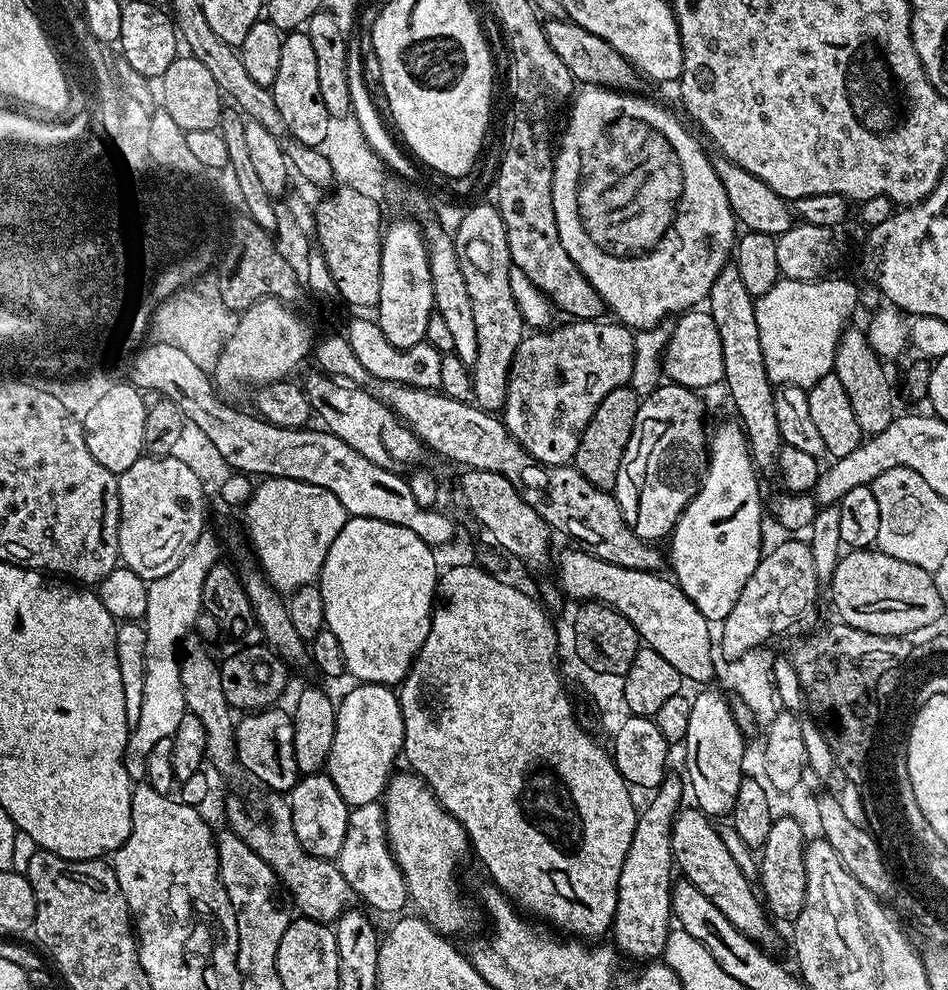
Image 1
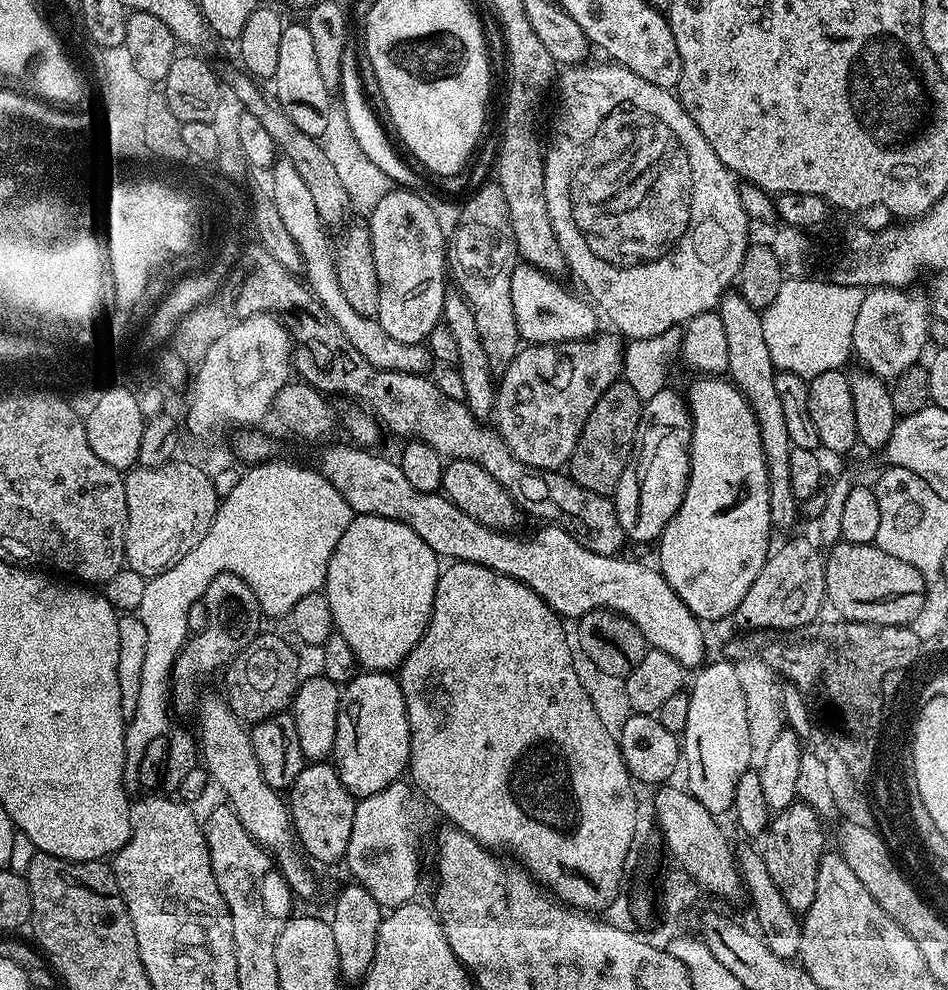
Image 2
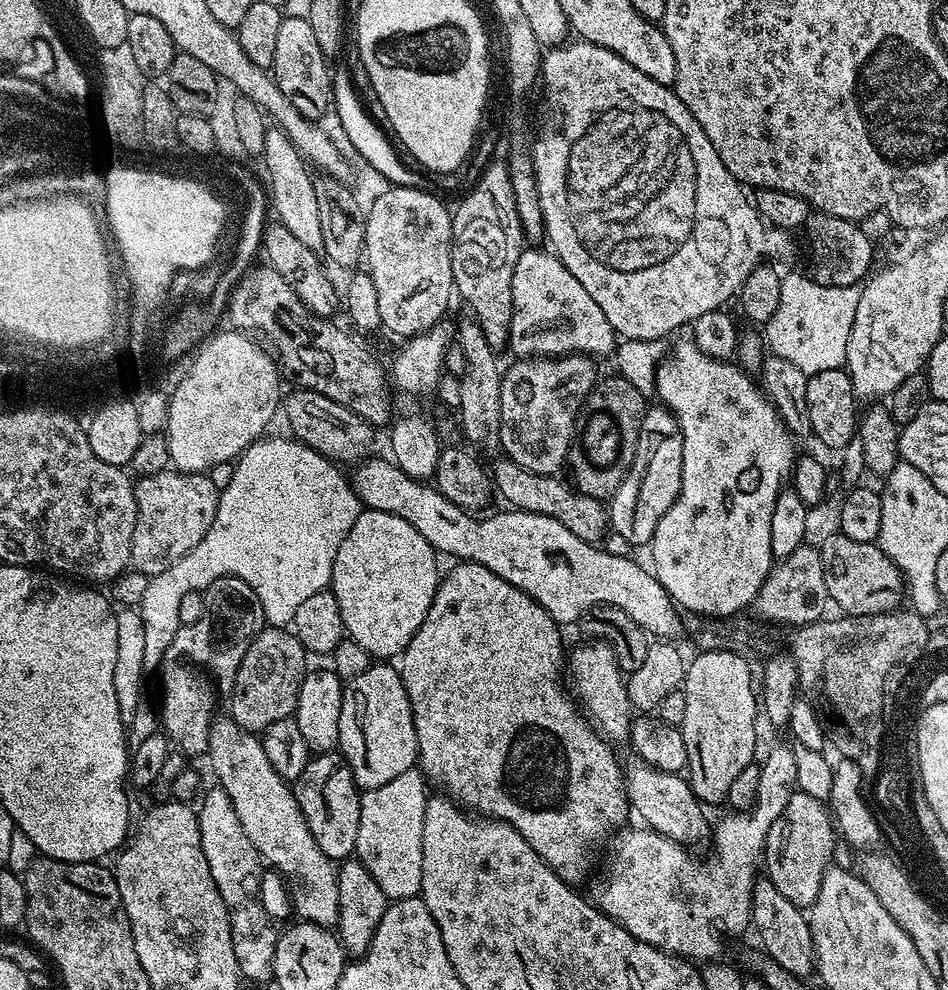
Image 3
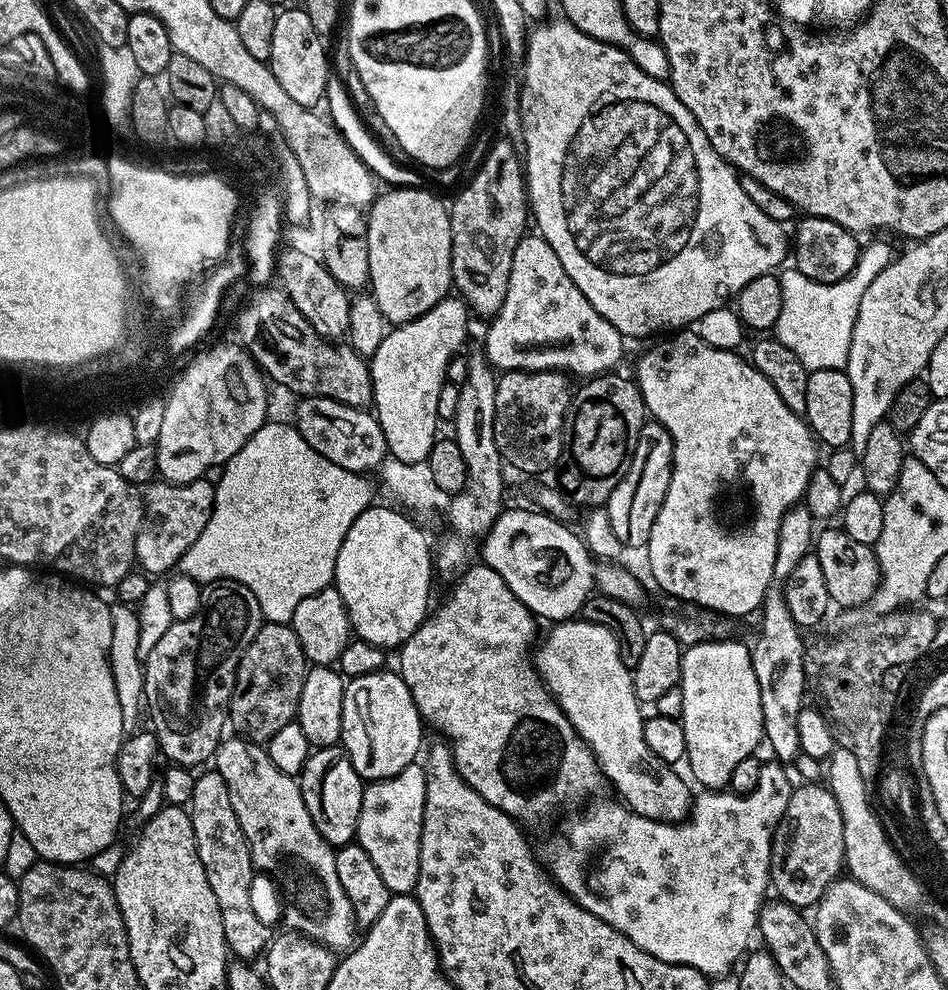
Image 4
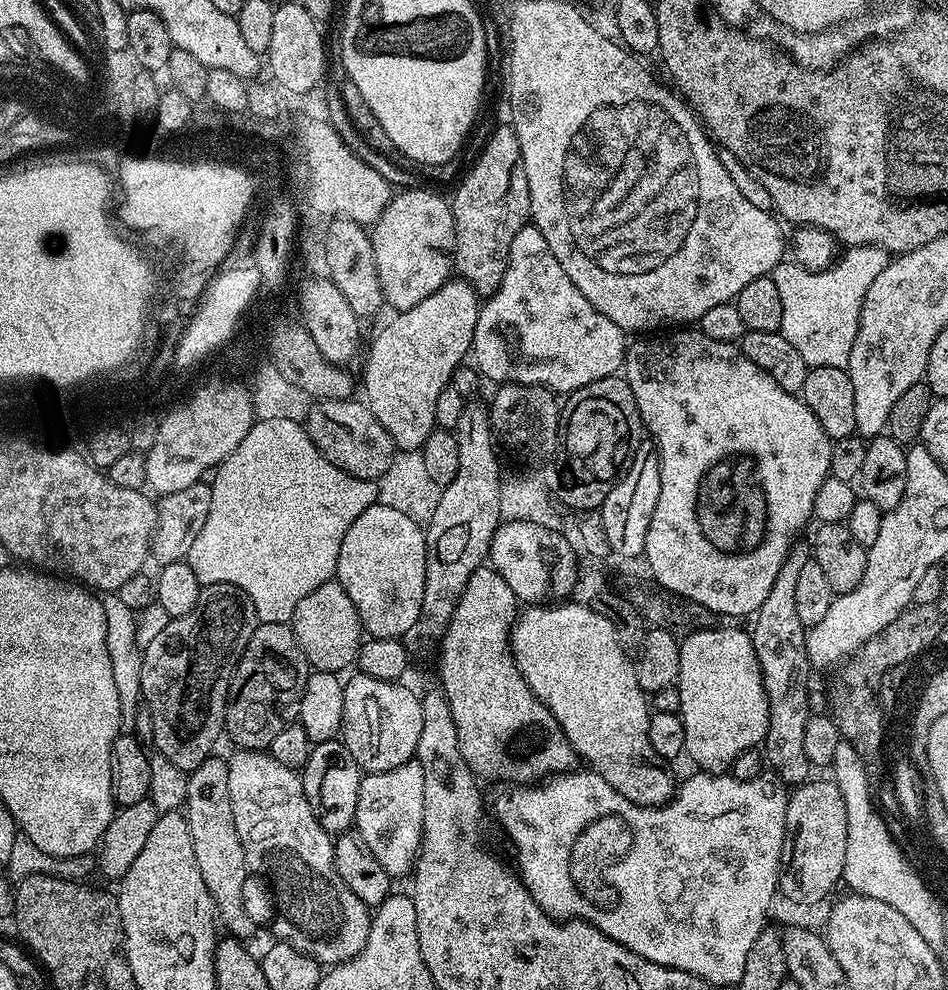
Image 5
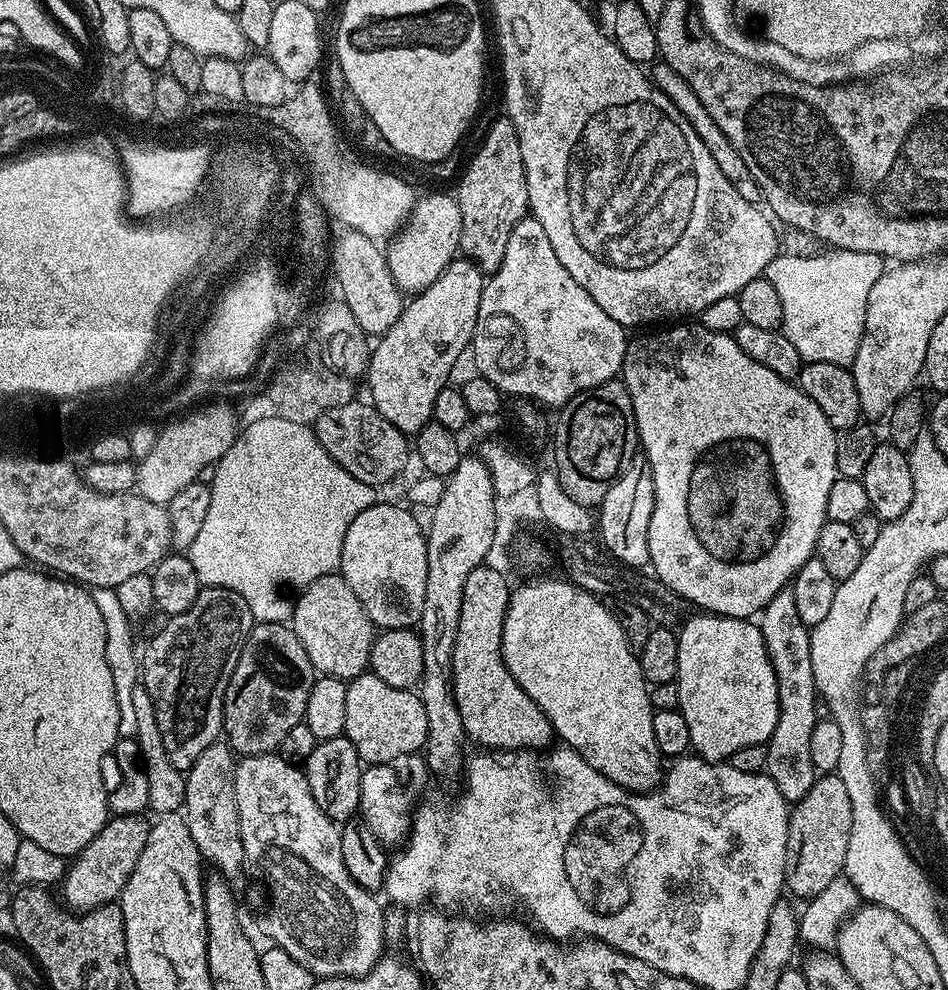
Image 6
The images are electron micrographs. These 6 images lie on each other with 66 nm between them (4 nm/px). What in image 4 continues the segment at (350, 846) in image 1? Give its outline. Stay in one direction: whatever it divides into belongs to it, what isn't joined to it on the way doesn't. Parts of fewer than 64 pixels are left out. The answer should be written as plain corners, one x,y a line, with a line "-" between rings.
419,763
406,766
398,774
385,780
373,780
365,787
362,794
362,814
358,818
358,830
355,843
370,856
386,886
394,894
408,894
418,882
418,858
422,846
422,818
426,802
426,774

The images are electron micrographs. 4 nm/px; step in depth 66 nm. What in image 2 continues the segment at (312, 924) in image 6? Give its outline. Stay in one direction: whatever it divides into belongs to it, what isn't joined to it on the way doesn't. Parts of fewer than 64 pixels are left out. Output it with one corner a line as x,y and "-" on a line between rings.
220,694
201,695
198,705
199,716
198,756
203,767
208,770
211,783
215,787
217,784
224,791
223,799
232,805
234,814
238,814
238,822
246,826
246,830
255,838
256,843
274,854
278,872
280,868
285,882
292,887
293,894
296,896
314,895
316,880
312,877
311,870
307,868
309,865
294,847
292,815
288,813
285,797
277,789
271,788
266,778
262,778
262,770
258,766
258,758
254,758
252,737
245,721
239,720
232,713
227,699

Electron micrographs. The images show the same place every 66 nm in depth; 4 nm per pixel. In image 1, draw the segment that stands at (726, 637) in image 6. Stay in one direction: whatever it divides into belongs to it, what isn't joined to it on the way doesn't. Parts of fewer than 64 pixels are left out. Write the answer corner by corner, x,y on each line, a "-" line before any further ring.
700,690
700,693
697,696
694,696
692,700
692,709
690,710
690,726
686,726
686,734
682,741
682,747
684,747
684,760
688,763
688,780
686,776
686,784
690,789
690,796
694,799
695,807
699,808
701,812
704,813
705,816
709,818
717,818
716,816
720,816
723,814
731,813
732,807
734,806
734,798
738,798
738,786
744,781
746,772
745,772
745,759
746,759
746,747
744,748
744,736
745,733
738,726
738,722
734,718
734,714
732,713
732,704
729,701
724,701
724,696
720,692
704,692
708,690

